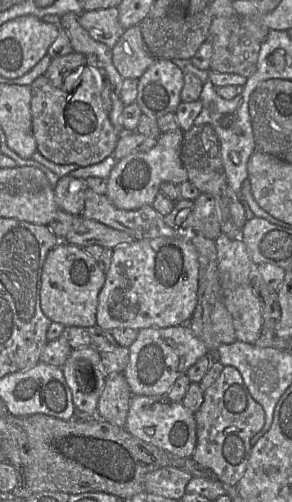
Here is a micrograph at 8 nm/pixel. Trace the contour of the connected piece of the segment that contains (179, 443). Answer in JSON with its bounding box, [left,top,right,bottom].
[125,395,197,457]

